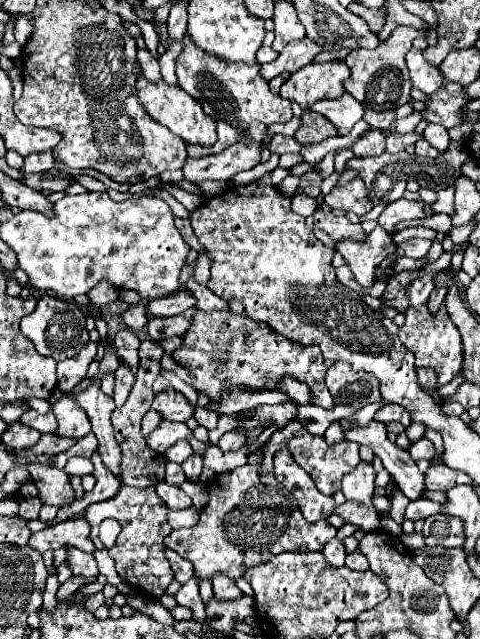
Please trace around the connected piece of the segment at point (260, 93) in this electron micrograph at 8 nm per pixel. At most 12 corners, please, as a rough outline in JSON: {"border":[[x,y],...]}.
{"border":[[184,37],[178,87],[242,131],[294,117],[258,65],[210,57]]}

